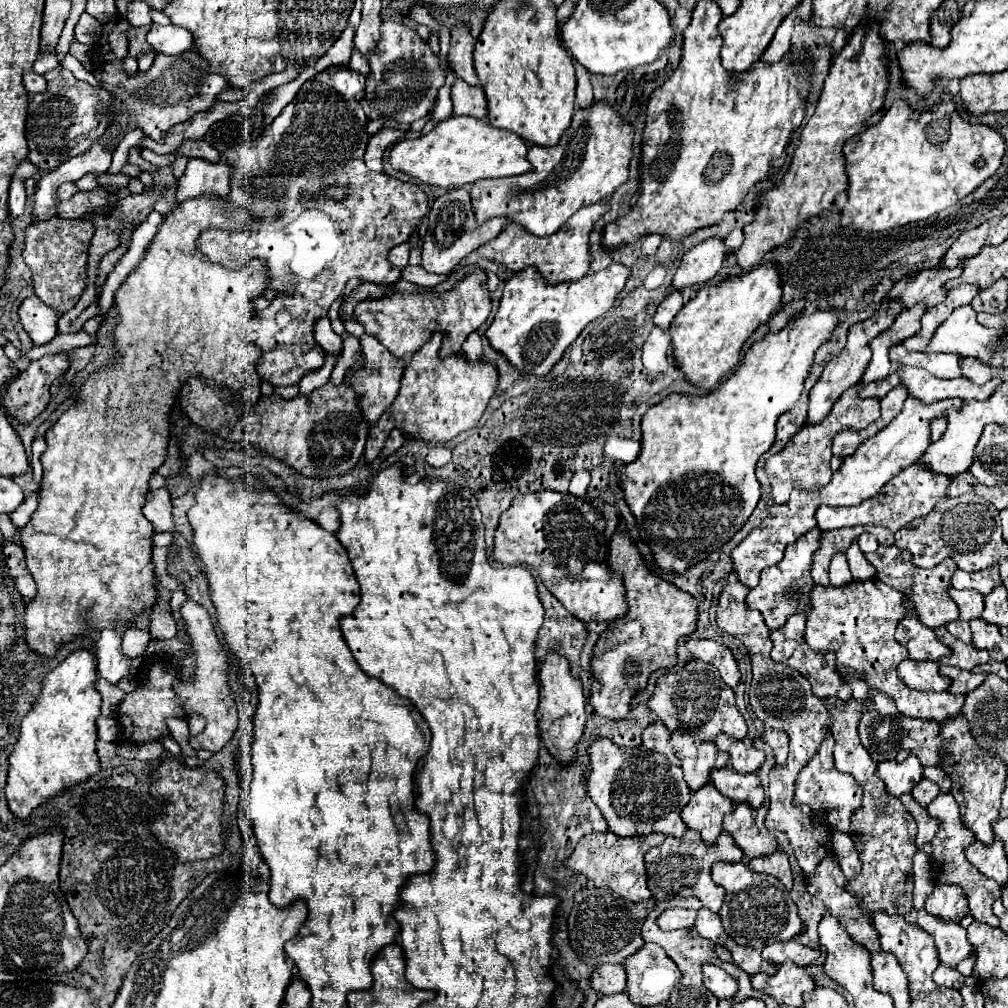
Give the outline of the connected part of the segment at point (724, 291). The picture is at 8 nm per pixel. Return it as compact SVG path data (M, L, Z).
M774 261L746 275L728 277L714 287L702 287L696 297L678 311L670 325L674 357L686 379L696 387L712 389L738 363L740 349L754 329L780 309L780 299L782 285Z

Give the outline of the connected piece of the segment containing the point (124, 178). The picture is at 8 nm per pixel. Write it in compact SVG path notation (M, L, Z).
M98 173L96 175L96 181L102 185L110 185L110 187L126 187L128 185L128 175L122 175L122 173L118 173L118 175L112 175L112 173L106 173L104 177Z

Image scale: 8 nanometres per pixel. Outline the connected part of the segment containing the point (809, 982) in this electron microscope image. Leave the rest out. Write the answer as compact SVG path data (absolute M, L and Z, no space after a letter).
M784 961L778 967L776 975L768 973L758 973L752 977L752 987L756 991L762 991L770 997L774 997L780 1005L792 1005L792 1007L802 1007L802 995L806 991L814 991L816 983L814 979L806 973L804 967L792 965L792 961Z

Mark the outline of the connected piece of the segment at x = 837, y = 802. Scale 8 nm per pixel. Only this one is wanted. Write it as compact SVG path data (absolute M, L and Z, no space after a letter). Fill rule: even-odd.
M828 733L828 737L824 739L824 743L820 745L818 753L800 771L800 775L796 779L796 795L794 795L794 801L796 801L796 805L810 805L810 809L818 817L822 817L830 829L848 833L850 831L850 817L860 807L860 801L862 801L862 789L860 789L860 785L856 783L856 779L852 775L840 773L834 767L832 749L834 749L834 739Z

